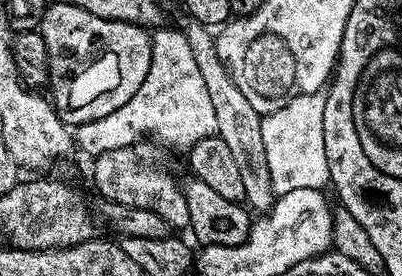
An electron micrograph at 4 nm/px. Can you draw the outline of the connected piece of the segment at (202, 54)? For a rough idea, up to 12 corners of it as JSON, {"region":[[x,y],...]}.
{"region":[[213,32],[184,34],[238,162],[245,202],[274,206],[261,114],[230,79]]}

